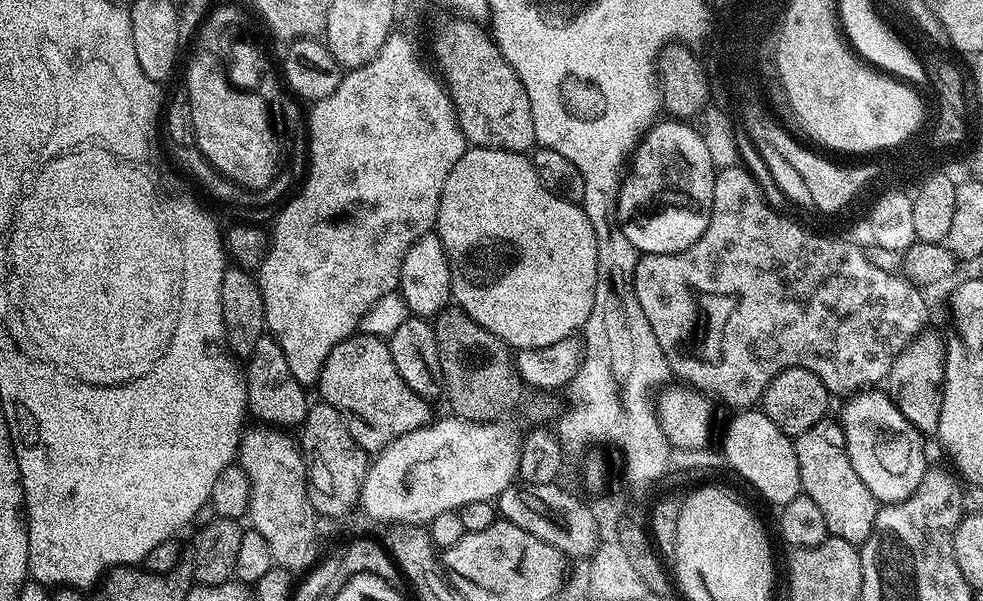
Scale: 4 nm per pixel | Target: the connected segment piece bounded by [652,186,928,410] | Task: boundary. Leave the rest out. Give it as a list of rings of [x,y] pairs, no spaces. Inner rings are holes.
[[[752,186],[752,194],[714,194],[712,212],[714,220],[710,220],[710,230],[705,230],[706,238],[702,238],[698,250],[694,252],[694,268],[690,274],[692,284],[698,288],[688,294],[688,304],[680,304],[676,312],[676,320],[672,328],[652,328],[654,338],[658,338],[658,346],[662,346],[662,354],[668,359],[668,366],[673,377],[687,385],[693,386],[697,391],[712,398],[718,396],[724,403],[729,404],[732,410],[748,410],[761,403],[766,386],[782,370],[787,368],[805,368],[810,374],[817,376],[826,386],[826,390],[833,397],[847,398],[859,390],[869,389],[879,382],[887,381],[890,366],[894,366],[894,358],[902,354],[902,350],[912,339],[925,331],[928,320],[928,304],[919,287],[911,280],[896,272],[878,270],[871,257],[860,256],[855,248],[844,244],[835,244],[828,235],[811,232],[800,224],[795,224],[787,214],[781,214],[774,209],[766,210],[760,204],[763,197],[759,186]]]

